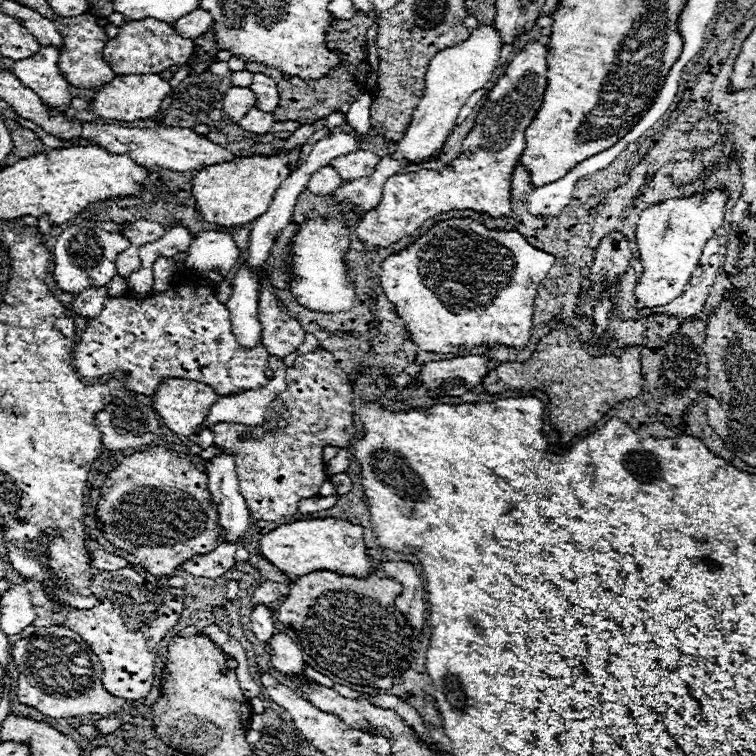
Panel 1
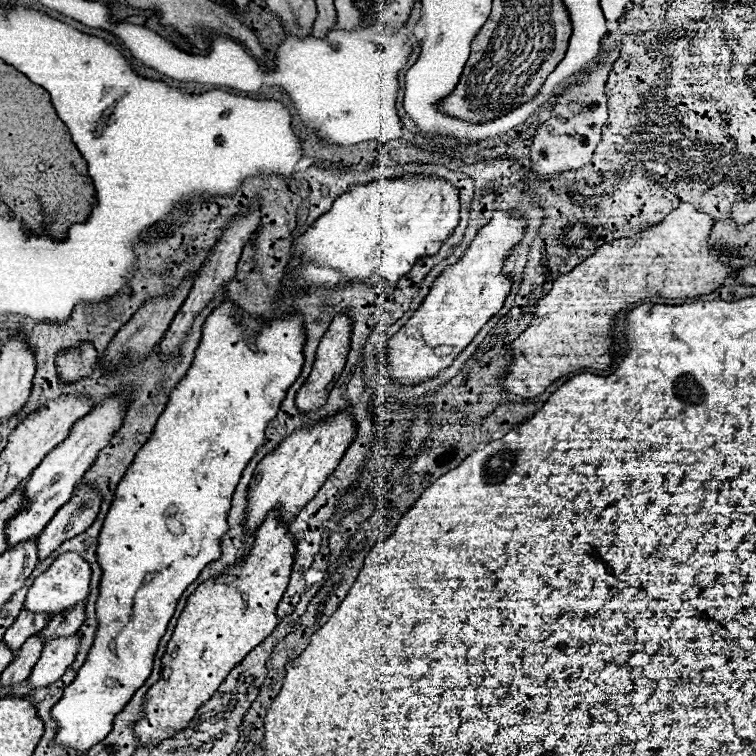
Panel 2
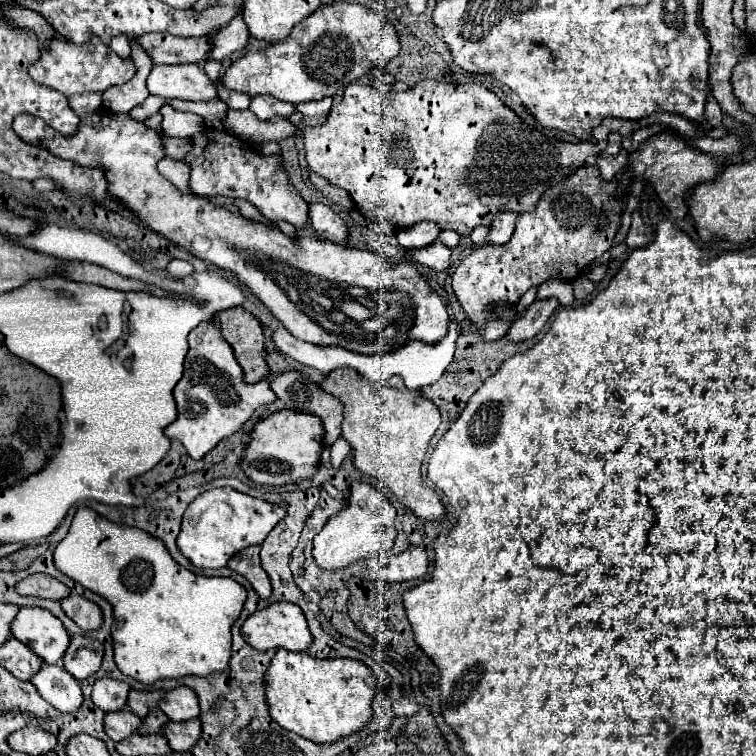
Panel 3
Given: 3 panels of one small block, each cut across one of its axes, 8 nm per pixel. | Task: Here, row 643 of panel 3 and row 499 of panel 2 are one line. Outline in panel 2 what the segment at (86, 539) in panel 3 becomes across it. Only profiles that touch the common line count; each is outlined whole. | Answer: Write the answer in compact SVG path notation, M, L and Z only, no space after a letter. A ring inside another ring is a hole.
M226 300L204 322L194 362L170 394L166 410L160 414L152 436L120 480L102 526L96 548L96 560L102 568L96 600L96 638L78 676L64 688L62 698L50 712L56 722L54 742L72 748L78 754L84 754L90 746L106 738L112 730L114 716L152 674L152 660L174 614L174 604L206 564L220 558L220 542L228 530L226 518L234 488L250 458L254 458L258 448L264 446L266 426L276 418L286 390L300 376L306 342L300 316L284 316L258 324L250 318L238 322L236 314L236 304Z

